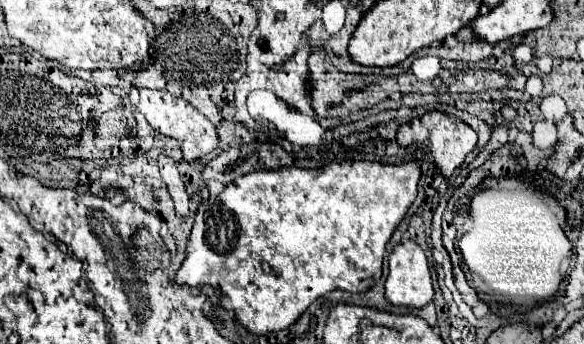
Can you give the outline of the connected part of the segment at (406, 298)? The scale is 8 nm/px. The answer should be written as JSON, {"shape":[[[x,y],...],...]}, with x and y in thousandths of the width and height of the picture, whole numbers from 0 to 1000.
{"shape":[[[702,695],[675,718],[661,811],[661,869],[682,892],[726,892],[743,863],[736,776],[726,730]]]}

